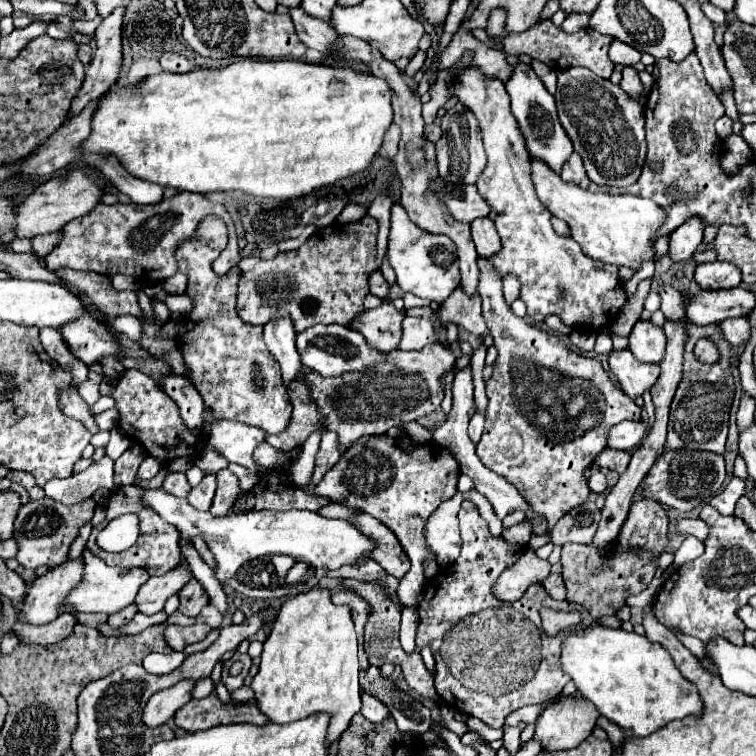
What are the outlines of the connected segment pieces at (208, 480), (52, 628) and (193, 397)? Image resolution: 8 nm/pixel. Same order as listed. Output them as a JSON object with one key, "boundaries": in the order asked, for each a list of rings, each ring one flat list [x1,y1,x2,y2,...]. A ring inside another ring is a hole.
{"boundaries":[[[212,473,212,475,206,475,196,487,192,487,186,499,198,511,208,511,210,505,212,505,214,491,216,491,216,475]],[[68,611,60,617,56,617,52,623,48,625,28,625,28,623,14,623,14,627,10,629,18,639,20,643,26,643,26,645,40,645,40,647,46,647,46,645,54,645,58,641,62,641,66,635,70,635,72,627,76,625,76,619,74,615]],[[168,375,162,381,162,389,166,395,174,397,178,409,182,411,182,421,186,421,186,425,190,429,202,431,204,405,202,405,202,397,198,395,198,391,190,383,190,379,178,377,178,375]]]}

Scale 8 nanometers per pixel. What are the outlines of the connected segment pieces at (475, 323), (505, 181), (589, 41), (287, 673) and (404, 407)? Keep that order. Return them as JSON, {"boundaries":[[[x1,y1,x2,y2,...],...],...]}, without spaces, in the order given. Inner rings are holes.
{"boundaries":[[[458,287,446,299,446,303,442,303,438,315,440,315,440,319,442,319,444,325,448,325,452,321,456,325,462,325,468,333,474,333,478,337,482,337,482,335,488,333,484,317,482,317,482,311,480,311,480,297,478,295,468,297,462,291,462,287]],[[470,67,456,79,454,95,476,115,488,155,488,167,480,175,476,187,498,215,496,231,502,239,502,251,490,257,490,261,502,277,506,273,518,275,522,283,520,299,526,303,526,315,533,324,541,327,543,316,557,315,564,325,604,331,614,323,618,311,626,303,618,267,586,257,572,237,562,237,552,229,550,211,542,207,534,191,530,155,510,111,510,97,504,85,498,79,486,79,476,67],[560,291,566,293,564,299,558,299]],[[494,9,490,13,490,19,488,19,488,25,486,25,486,33,490,39,496,39,498,45,502,45,504,53,508,55,528,55,536,61,542,61,550,67,574,67,574,65,582,65,582,67,588,67,590,71,594,71,596,75,604,77,604,79,610,79,612,71,614,71,614,63,608,59,608,49,610,49,610,43,614,39,610,39,608,35,598,35,598,37,590,37,586,29,578,31,578,33,564,33,560,27,556,27,552,21,538,21,534,27,530,27,528,31,524,33,508,33,504,29,505,11,503,9]],[[326,589,300,593,282,605,282,611,264,643,260,671,252,679,258,709,272,723,290,723,310,713,332,713,328,725,330,747,360,711,358,643,350,609,332,605]],[[432,343,418,351,388,351,382,363,366,371,348,371,348,375,340,377,308,373,302,375,302,381,310,387,310,399,318,403,318,411,326,419,326,429,338,435,344,451,364,435,382,435,402,421,414,421,440,407,444,397,442,377,454,369,454,361,452,351]]]}

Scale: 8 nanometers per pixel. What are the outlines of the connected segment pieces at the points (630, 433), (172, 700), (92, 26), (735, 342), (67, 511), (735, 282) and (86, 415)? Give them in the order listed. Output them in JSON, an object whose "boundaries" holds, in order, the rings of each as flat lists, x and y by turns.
{"boundaries":[[[622,421,610,429,610,439,606,447,610,449,634,449,644,437,644,423,642,421]],[[180,681,170,689,154,693,144,711,142,711,142,725,144,727,160,727,164,725,182,705,186,705,192,699,192,687,194,681]],[[99,15,96,16,92,21,90,22,82,22,79,20,74,20,73,25,75,28,80,30,81,33,85,35,92,35,94,34,94,31,96,30,96,27,102,22,102,17]],[[726,319,720,323,724,337,732,343,732,347,738,347,740,343,750,339,750,323,748,319]],[[48,497,30,501,28,505,20,507,18,519,14,521,14,541,18,543,18,555,16,555,18,563,26,569,36,569,40,565,56,567,56,565,64,563,70,543,76,539,78,529,86,521,92,519,94,507,96,507,94,499,88,499,88,501,72,505,72,507,64,507,62,503,52,501]],[[714,261,696,265,694,279,702,289,730,289,740,285,740,271,734,263]],[[70,383,70,387,66,387,66,391,62,391,60,407,62,407,62,411,66,411,68,417,74,417,74,419,82,421,92,433,100,431,94,417,92,417,92,413,90,413,90,407,86,405,86,401,80,397,78,389,72,383]]]}

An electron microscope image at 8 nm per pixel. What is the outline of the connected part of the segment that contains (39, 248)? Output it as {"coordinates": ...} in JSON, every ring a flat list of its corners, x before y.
{"coordinates":[[46,233,46,235,38,235,32,239,32,253,36,257,46,257,58,243,58,239,62,237,62,233]]}

